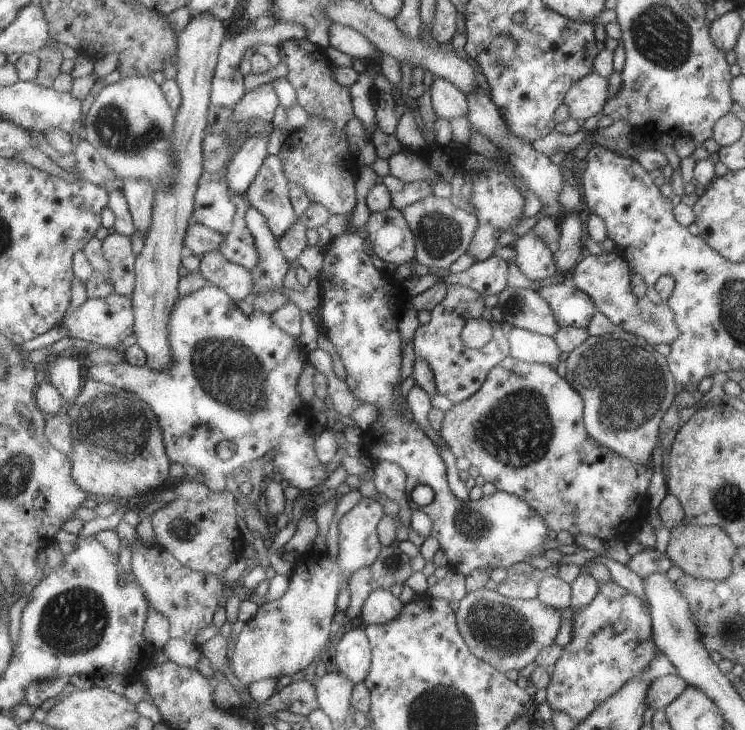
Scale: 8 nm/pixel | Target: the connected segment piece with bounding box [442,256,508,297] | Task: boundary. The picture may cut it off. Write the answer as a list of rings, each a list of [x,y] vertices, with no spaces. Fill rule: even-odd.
[[[493,256],[484,262],[475,262],[463,272],[444,277],[442,280],[449,285],[462,284],[468,286],[482,296],[500,294],[506,290],[508,278],[508,262],[500,257]]]

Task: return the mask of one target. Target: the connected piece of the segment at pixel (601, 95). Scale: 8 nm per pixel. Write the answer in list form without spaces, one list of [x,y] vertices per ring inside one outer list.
[[[594,71],[574,83],[563,103],[570,108],[573,119],[586,121],[603,112],[604,105],[609,99],[608,90],[608,78],[602,78]]]

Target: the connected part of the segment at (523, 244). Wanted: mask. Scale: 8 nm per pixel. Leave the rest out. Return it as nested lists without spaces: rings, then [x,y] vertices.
[[[534,230],[526,232],[515,242],[517,266],[529,280],[544,282],[545,279],[554,276],[556,262],[554,253],[548,244],[534,233]]]

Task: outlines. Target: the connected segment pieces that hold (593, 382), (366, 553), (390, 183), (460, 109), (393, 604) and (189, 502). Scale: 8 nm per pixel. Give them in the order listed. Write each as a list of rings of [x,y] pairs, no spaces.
[[[619,333],[589,336],[584,344],[569,352],[565,361],[567,364],[565,379],[580,394],[584,402],[583,424],[588,434],[596,442],[610,448],[626,460],[644,466],[652,465],[653,452],[659,441],[658,428],[662,416],[676,396],[674,388],[677,383],[670,372],[667,357],[660,354],[647,340],[630,333]]]
[[[363,497],[349,513],[346,513],[340,521],[340,554],[338,558],[328,554],[320,553],[319,561],[304,560],[299,561],[292,572],[292,588],[288,594],[280,600],[264,603],[258,616],[247,622],[239,640],[235,655],[233,656],[233,666],[239,680],[249,687],[252,683],[270,678],[280,678],[293,676],[298,672],[307,670],[316,660],[316,656],[322,656],[326,652],[326,646],[332,638],[332,622],[338,614],[338,596],[344,588],[344,584],[350,584],[350,580],[361,568],[371,567],[378,554],[382,552],[383,543],[379,539],[378,526],[385,515],[382,504],[376,498]]]
[[[387,174],[382,182],[391,189],[392,207],[402,210],[410,204],[423,198],[434,195],[435,189],[432,181],[417,180],[411,183]]]
[[[436,77],[427,89],[431,93],[434,112],[441,120],[446,118],[450,121],[469,113],[465,92],[446,78]]]
[[[376,588],[364,606],[363,619],[368,625],[388,624],[402,614],[403,608],[400,598],[394,596],[390,589]]]
[[[188,477],[175,491],[178,499],[153,514],[159,541],[188,568],[225,580],[231,566],[243,558],[248,546],[248,538],[238,524],[240,503],[230,490],[214,492],[207,485]]]

